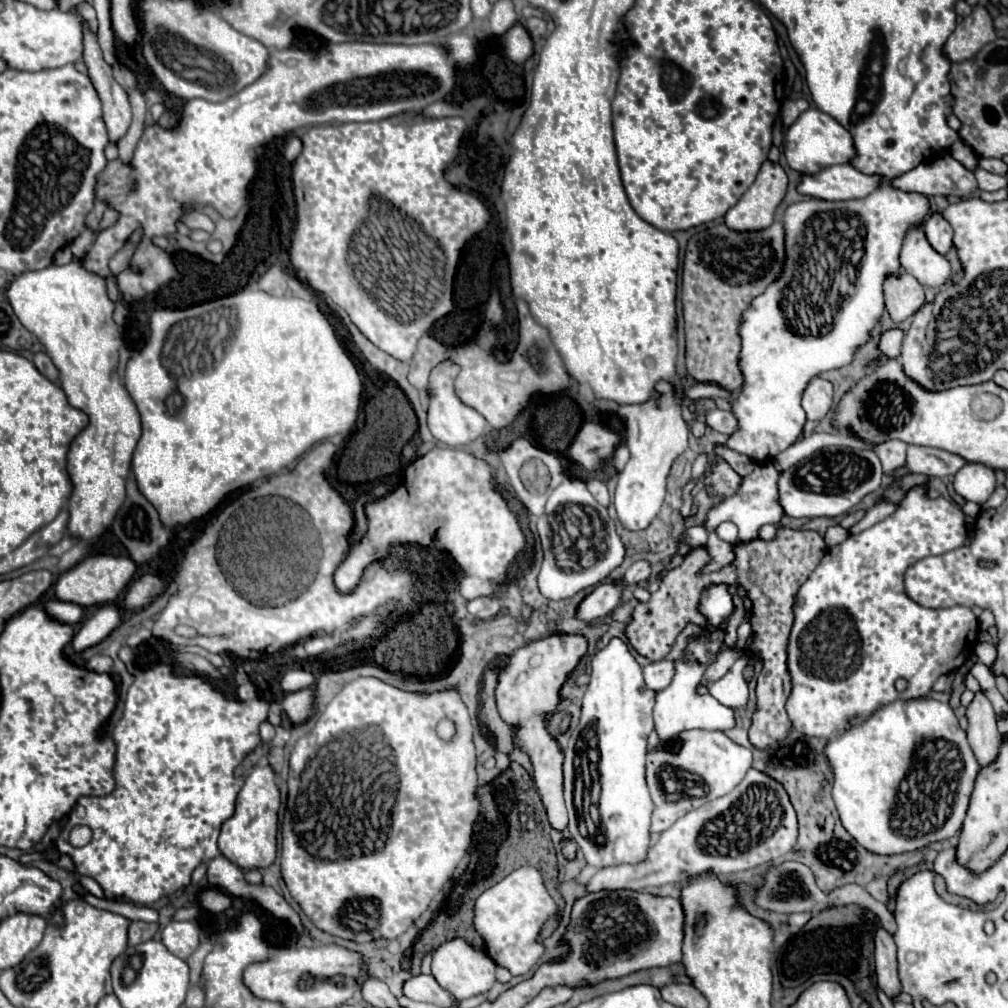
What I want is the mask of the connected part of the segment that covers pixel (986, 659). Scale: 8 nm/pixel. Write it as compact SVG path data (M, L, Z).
M978 644L976 646L976 656L984 666L992 668L994 666L994 658L996 658L996 646L994 644Z

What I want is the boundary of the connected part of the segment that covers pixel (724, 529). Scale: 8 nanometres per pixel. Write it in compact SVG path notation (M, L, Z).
M722 522L714 532L718 534L718 538L726 538L726 540L732 540L738 536L738 528L732 522Z

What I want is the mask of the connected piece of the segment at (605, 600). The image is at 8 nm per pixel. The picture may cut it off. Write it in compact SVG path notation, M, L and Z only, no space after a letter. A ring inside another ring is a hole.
M602 584L582 600L582 604L578 608L578 618L580 620L594 620L594 618L606 616L618 604L620 604L620 586Z

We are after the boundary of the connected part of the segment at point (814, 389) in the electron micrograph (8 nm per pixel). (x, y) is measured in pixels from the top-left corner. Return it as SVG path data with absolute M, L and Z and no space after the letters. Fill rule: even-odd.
M812 378L804 390L802 408L808 420L822 420L832 408L832 384L824 378Z

